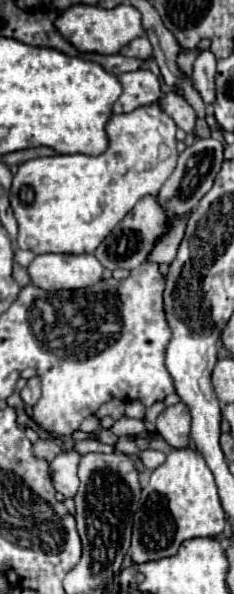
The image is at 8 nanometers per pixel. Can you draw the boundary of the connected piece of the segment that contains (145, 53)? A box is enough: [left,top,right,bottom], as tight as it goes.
[120,35,152,59]

